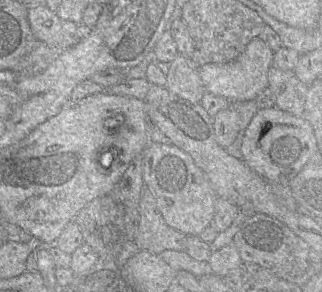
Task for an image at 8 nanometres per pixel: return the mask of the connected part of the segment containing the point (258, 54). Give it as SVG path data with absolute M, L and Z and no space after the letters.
M258 37L248 43L234 60L222 64L207 63L198 67L205 91L223 97L231 102L245 102L256 99L268 87L268 71L275 52Z

